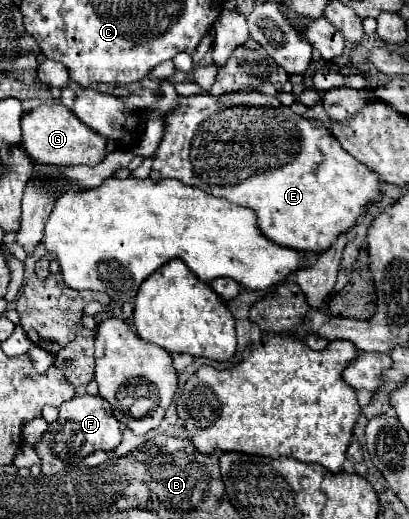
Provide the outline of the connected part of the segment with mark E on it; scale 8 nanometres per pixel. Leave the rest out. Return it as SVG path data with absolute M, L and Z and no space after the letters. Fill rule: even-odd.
M176 100L170 112L166 112L166 128L154 154L150 178L174 178L212 196L252 208L258 214L258 226L272 242L314 254L326 252L340 234L356 226L356 218L364 208L382 198L380 178L374 170L350 156L322 122L300 118L286 106L236 106L200 112L180 110Z

